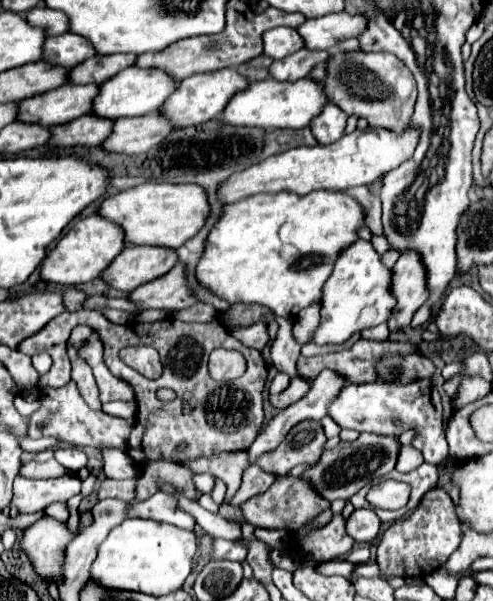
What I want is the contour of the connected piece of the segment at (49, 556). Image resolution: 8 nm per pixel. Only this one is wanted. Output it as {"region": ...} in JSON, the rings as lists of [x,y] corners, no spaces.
{"region":[[[39,518],[33,526],[23,530],[21,546],[33,560],[35,572],[41,574],[47,582],[61,582],[63,552],[73,534],[63,522],[53,518]]]}

